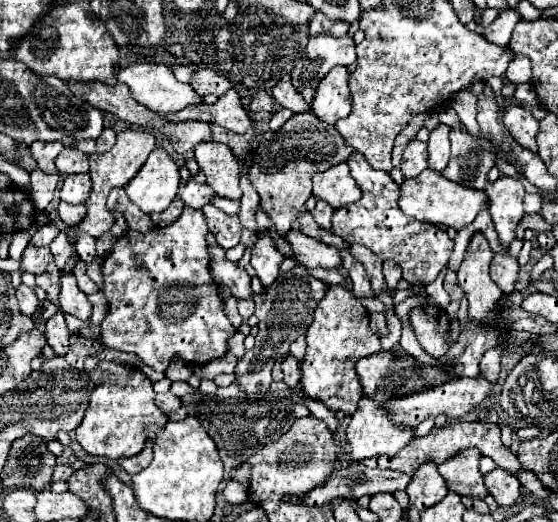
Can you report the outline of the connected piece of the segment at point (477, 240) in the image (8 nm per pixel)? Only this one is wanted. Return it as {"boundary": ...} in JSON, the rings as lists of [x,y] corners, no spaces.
{"boundary":[[[474,233],[458,269],[458,281],[470,303],[470,317],[476,323],[490,323],[498,311],[498,299],[502,297],[500,287],[490,279],[492,257],[494,251],[484,233]]]}

